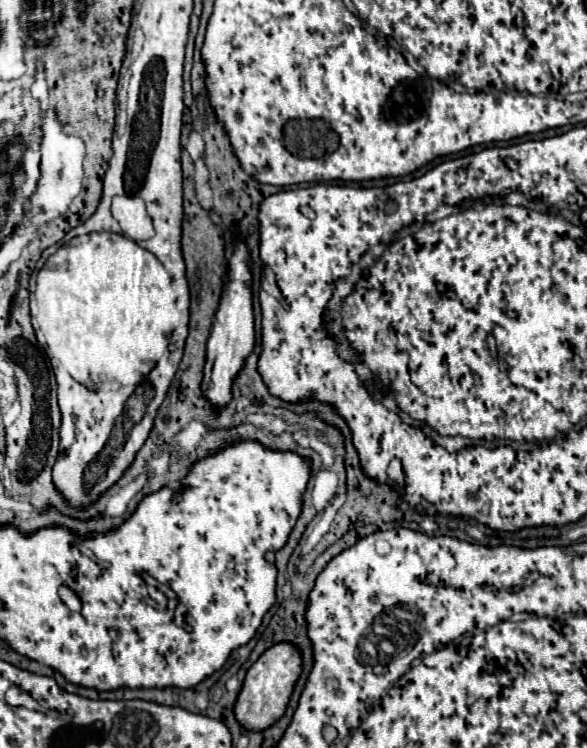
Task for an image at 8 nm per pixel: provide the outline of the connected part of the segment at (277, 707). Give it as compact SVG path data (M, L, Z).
M277 643L267 649L247 671L243 689L235 701L235 719L245 731L263 731L271 727L283 713L301 673L301 659L291 643Z

